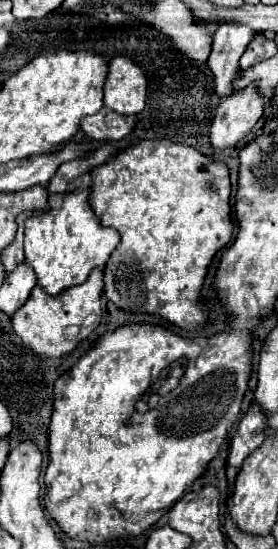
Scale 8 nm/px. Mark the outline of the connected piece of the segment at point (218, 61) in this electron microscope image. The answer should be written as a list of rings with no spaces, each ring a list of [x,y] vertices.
[[[221,25],[213,35],[213,49],[209,55],[209,69],[213,71],[215,93],[227,97],[233,91],[233,83],[239,79],[239,57],[253,39],[253,29]]]

